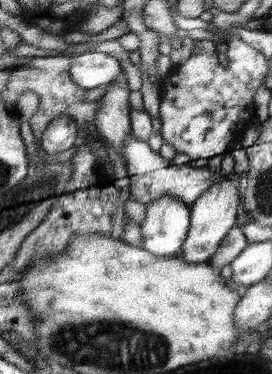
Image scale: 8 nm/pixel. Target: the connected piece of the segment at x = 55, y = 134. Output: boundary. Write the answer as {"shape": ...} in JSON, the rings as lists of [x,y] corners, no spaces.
{"shape":[[[58,116],[41,136],[41,147],[47,155],[69,150],[77,140],[77,125],[70,116]]]}

